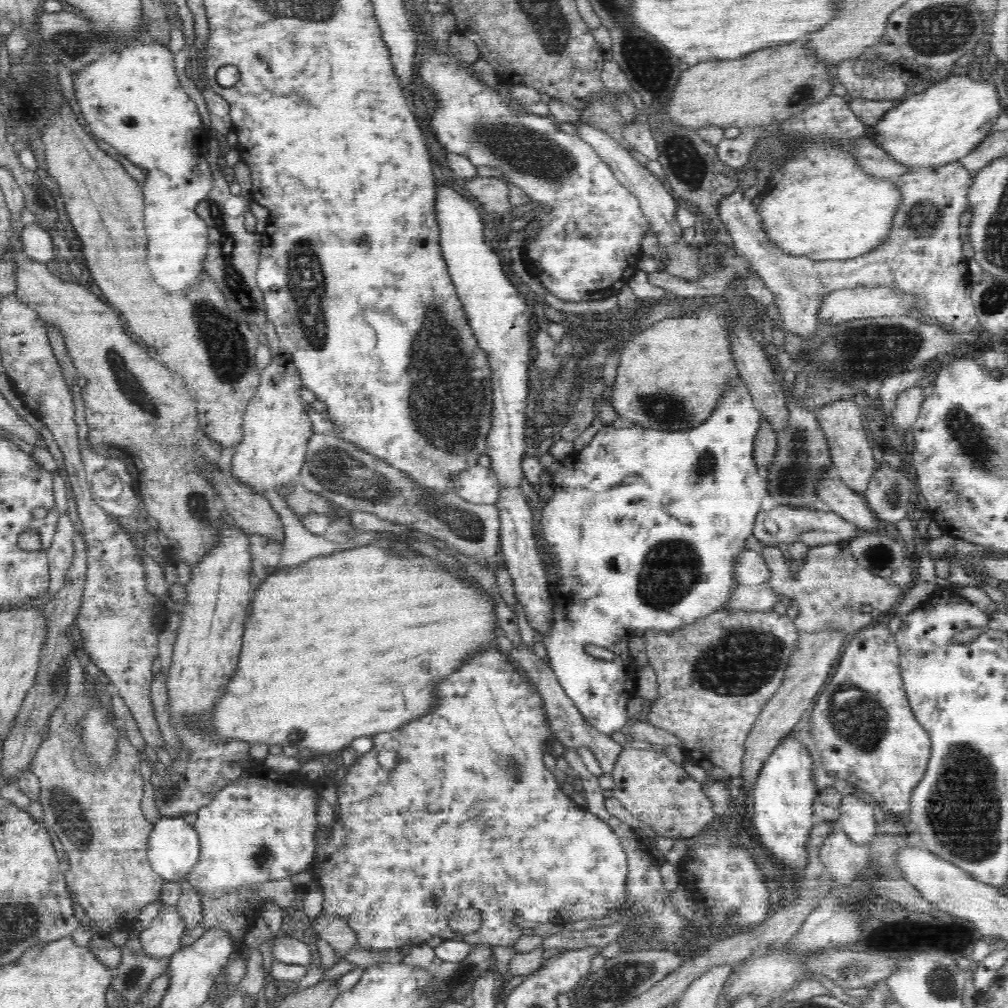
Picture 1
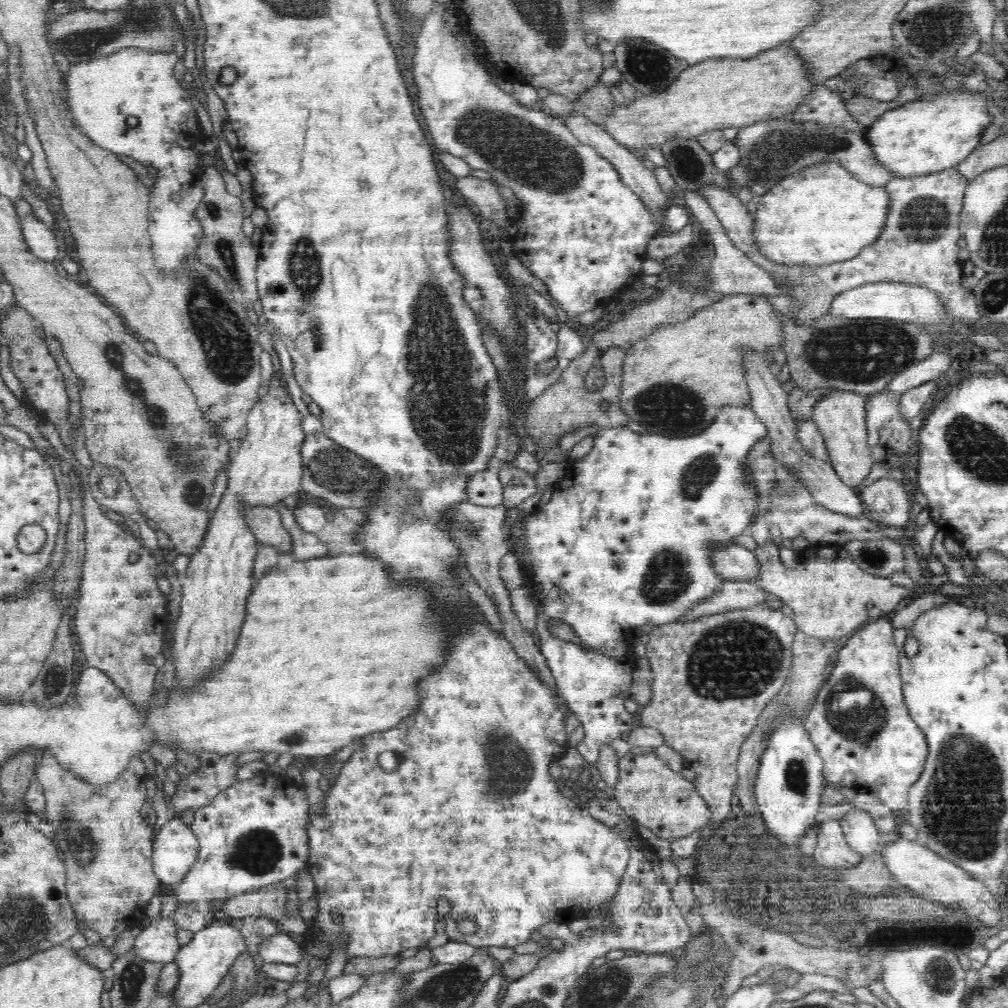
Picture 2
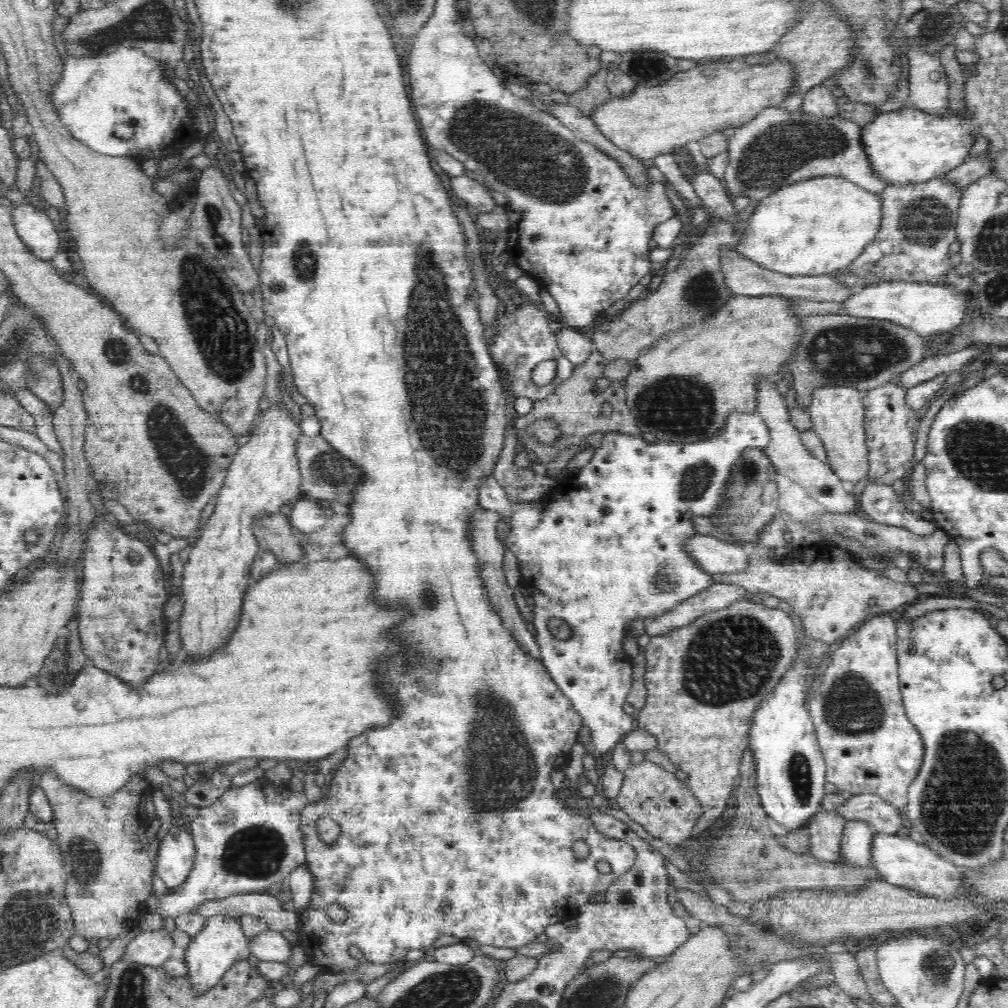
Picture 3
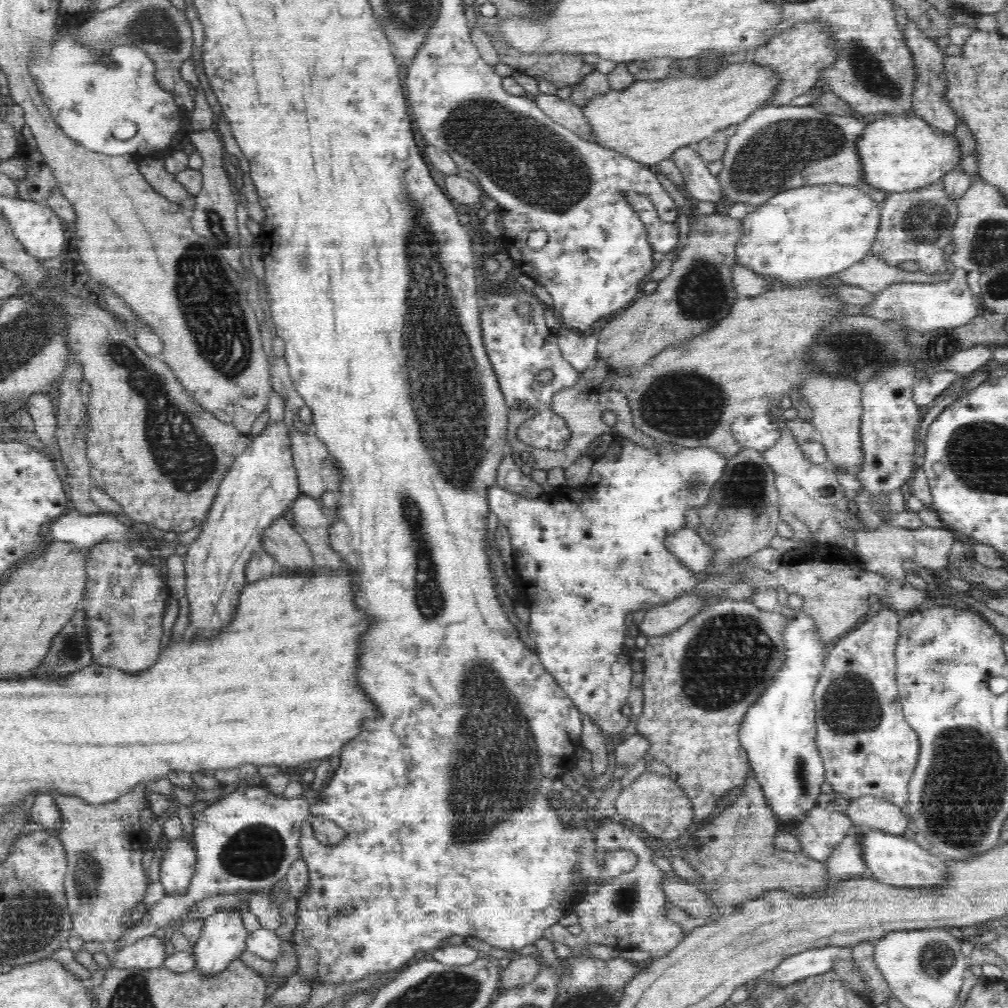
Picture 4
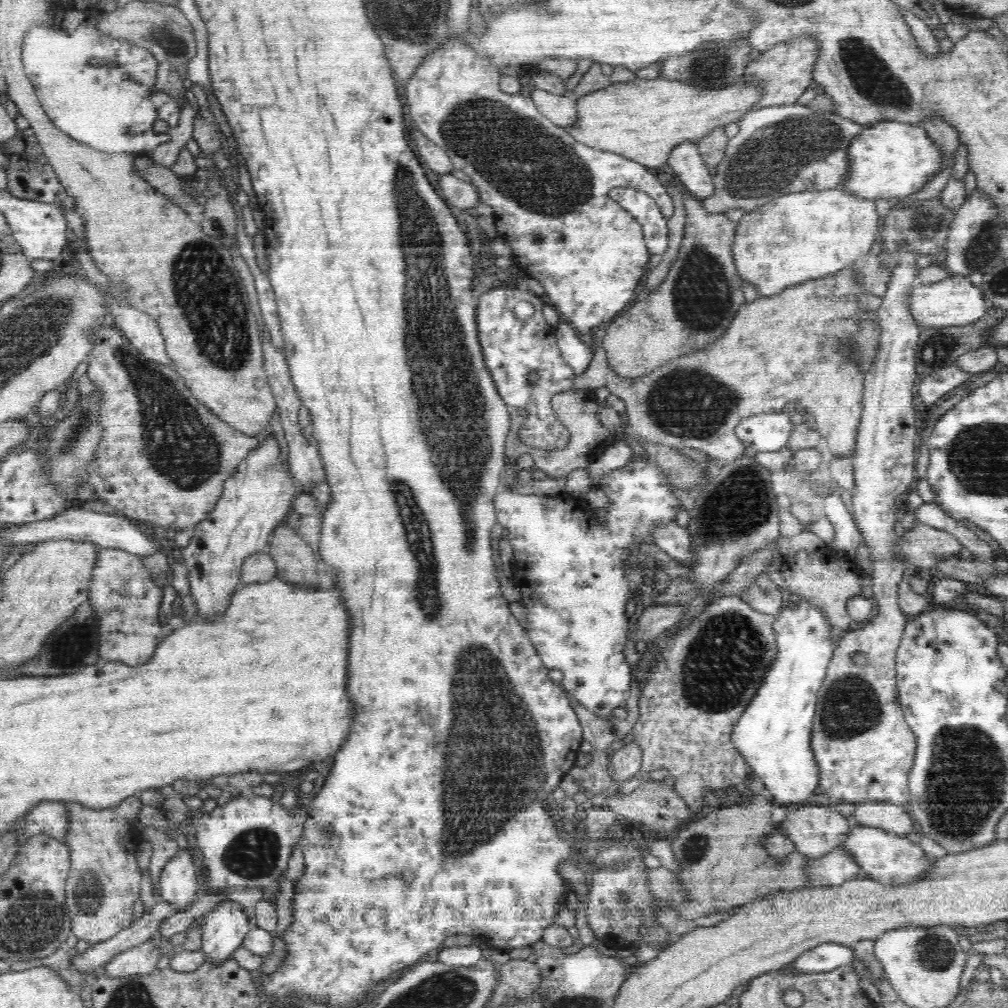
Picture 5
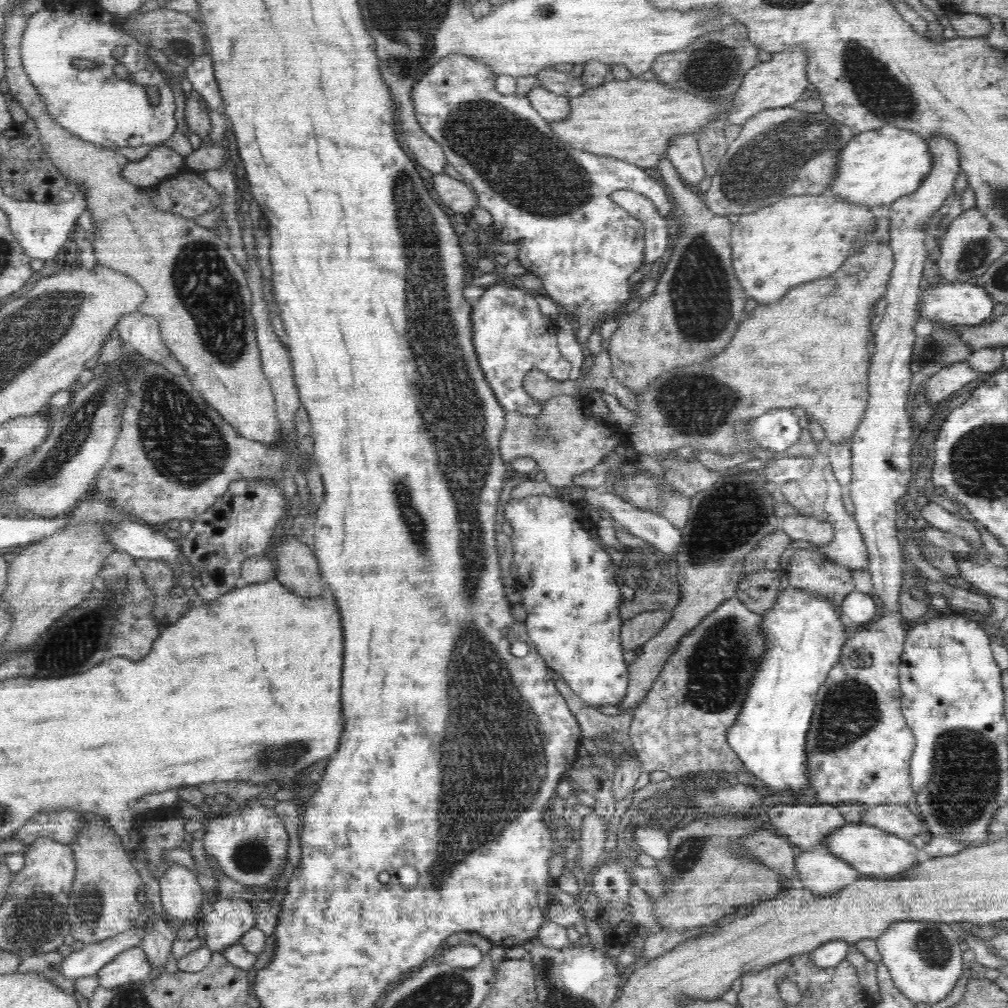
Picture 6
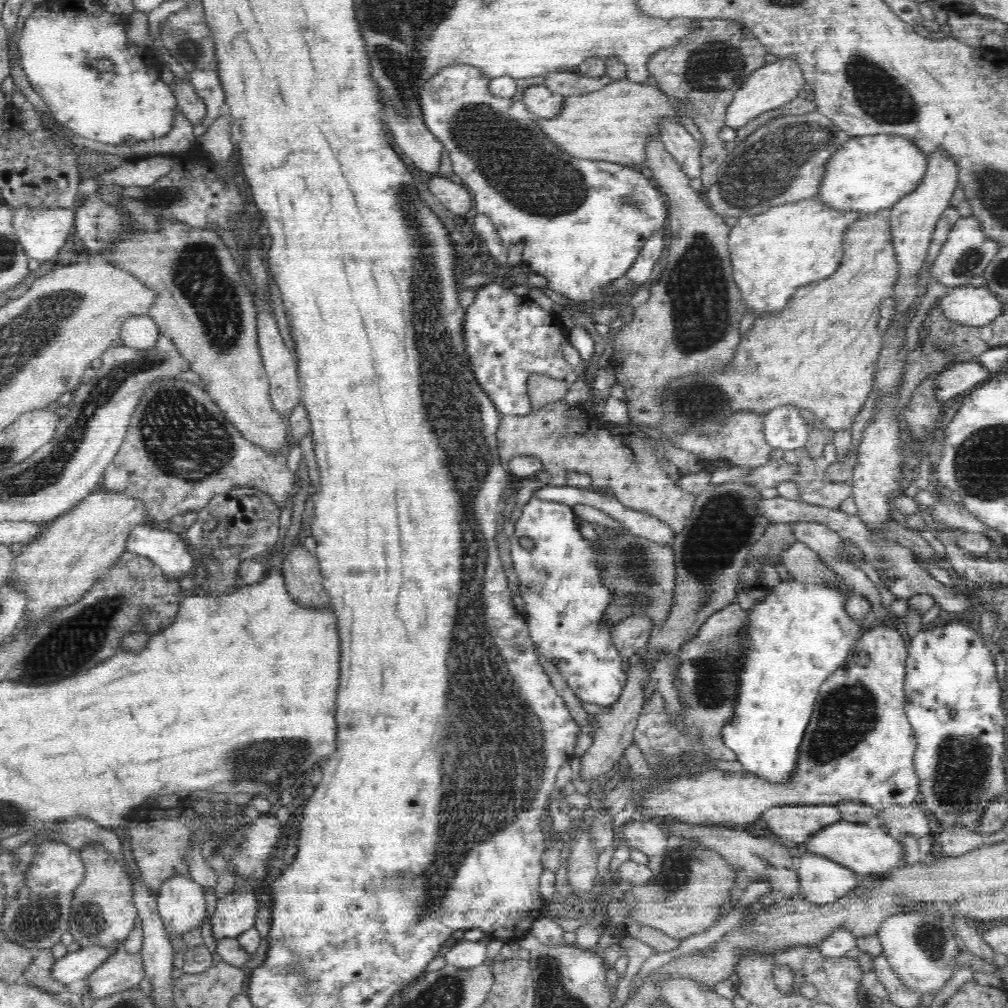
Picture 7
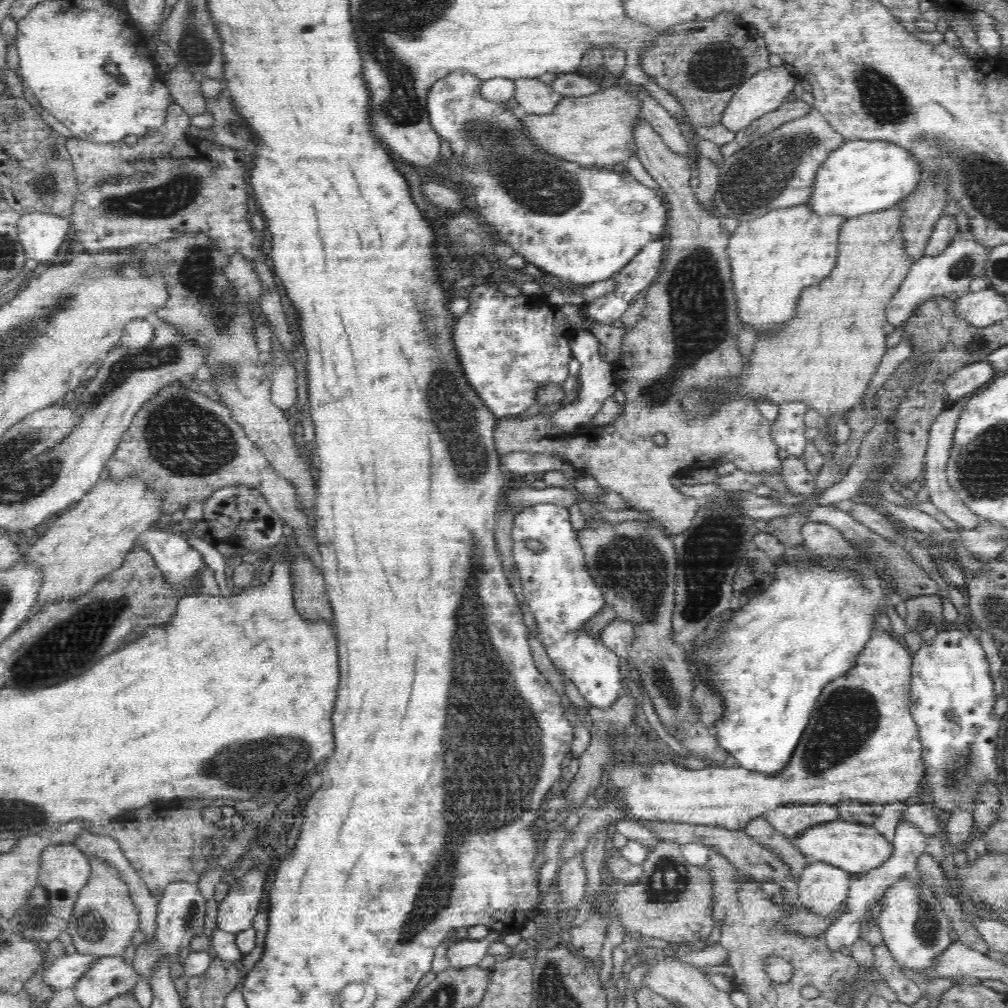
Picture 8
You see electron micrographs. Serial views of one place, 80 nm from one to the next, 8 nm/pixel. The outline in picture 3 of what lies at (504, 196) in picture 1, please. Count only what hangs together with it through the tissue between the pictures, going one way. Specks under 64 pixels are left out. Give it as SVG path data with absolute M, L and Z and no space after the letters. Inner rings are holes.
M466 175L450 178L450 188L452 188L450 195L455 200L462 200L462 202L473 208L478 207L480 212L490 212L496 208L497 204L492 197L492 189L488 185L466 177Z

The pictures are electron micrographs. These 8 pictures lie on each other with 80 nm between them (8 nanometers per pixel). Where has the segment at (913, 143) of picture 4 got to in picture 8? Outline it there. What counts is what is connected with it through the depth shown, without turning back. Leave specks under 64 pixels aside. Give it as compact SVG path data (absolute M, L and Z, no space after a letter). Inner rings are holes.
M848 140L833 150L821 164L814 179L812 194L804 204L812 206L813 212L818 216L839 214L849 219L894 208L910 192L917 190L922 177L921 161L900 144L894 144L893 141L888 140Z

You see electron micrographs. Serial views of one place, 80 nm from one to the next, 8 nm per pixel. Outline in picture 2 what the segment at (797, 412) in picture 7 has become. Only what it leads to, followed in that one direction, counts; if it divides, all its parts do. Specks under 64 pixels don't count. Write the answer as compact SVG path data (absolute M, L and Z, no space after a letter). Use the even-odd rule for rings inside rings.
M727 405L714 422L711 422L696 436L666 437L628 426L602 428L595 434L594 445L590 448L590 452L586 452L586 455L582 456L582 460L569 458L565 460L565 471L562 472L562 477L552 484L553 493L549 502L525 516L525 532L521 538L526 547L525 565L533 573L533 580L537 581L544 593L544 607L541 608L536 623L536 632L540 638L539 649L547 660L559 694L584 727L584 738L577 744L576 750L591 765L592 771L595 772L594 766L601 758L600 750L604 744L610 744L614 738L625 737L635 728L632 725L632 714L628 713L624 707L624 702L629 698L632 672L634 672L623 664L624 641L634 635L642 634L641 628L646 624L652 623L654 628L658 628L663 624L678 622L680 618L684 618L686 611L692 610L698 603L716 595L720 591L720 586L726 582L717 572L713 571L710 552L712 552L712 548L718 548L718 545L722 545L723 548L738 545L734 544L734 540L738 540L738 536L742 536L742 533L750 535L751 520L758 512L758 496L757 489L753 488L753 481L749 480L749 472L745 472L745 458L754 444L766 436L765 424L758 419L751 406L748 405ZM480 470L466 482L466 496L478 506L500 506L503 498L502 483L496 470ZM552 618L558 618L558 620L569 624L576 635L580 637L580 642L567 642L554 637L548 630L548 622Z

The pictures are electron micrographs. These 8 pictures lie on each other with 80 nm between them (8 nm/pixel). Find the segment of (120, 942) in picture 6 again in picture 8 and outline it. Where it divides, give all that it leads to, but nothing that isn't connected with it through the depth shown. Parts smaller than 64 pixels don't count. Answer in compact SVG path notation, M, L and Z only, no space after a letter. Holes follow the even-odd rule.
M75 952L71 955L56 957L51 965L43 972L44 984L54 991L62 988L73 987L75 982L99 959L95 954L82 954Z

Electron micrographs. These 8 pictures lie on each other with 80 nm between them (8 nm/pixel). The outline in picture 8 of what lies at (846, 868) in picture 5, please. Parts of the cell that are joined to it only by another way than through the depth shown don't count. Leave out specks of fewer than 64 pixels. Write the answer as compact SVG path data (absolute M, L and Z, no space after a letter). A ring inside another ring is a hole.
M808 860L798 876L799 902L818 916L831 916L846 901L851 876L827 862Z

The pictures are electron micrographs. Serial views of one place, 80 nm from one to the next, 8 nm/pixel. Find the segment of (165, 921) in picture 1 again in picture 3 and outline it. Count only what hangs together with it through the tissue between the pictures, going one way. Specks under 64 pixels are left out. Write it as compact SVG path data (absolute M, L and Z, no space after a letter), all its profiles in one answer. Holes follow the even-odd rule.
M166 929L141 932L126 946L121 960L130 960L144 966L163 966L174 946L172 934Z

